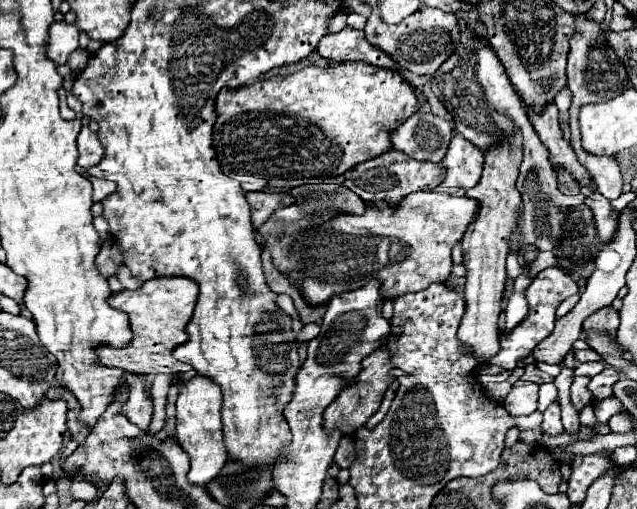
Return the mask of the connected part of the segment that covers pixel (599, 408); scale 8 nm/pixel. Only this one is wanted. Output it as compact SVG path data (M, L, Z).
M609 397L609 399L603 399L603 401L595 401L593 407L595 407L597 425L603 425L603 423L609 421L611 415L615 415L615 413L621 411L621 401L617 401L615 397Z

